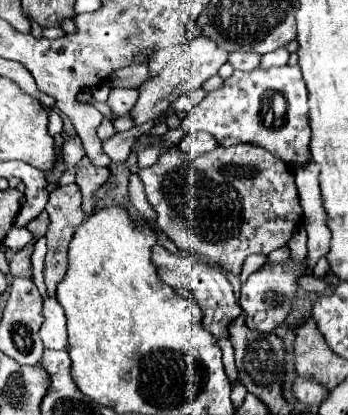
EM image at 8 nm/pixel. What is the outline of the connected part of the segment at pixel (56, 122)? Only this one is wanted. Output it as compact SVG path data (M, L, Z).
M44 105L42 106L48 113L48 117L49 117L48 132L50 133L50 136L54 137L54 135L56 134L61 134L62 126L63 126L61 117L58 114L56 114L56 112L52 110L51 108Z

